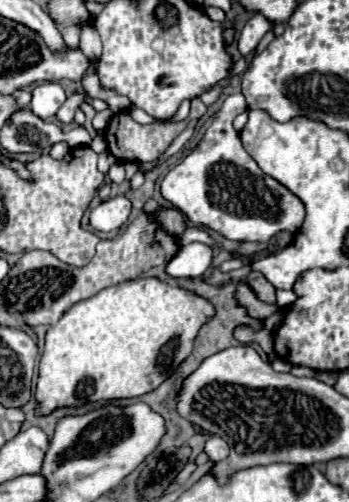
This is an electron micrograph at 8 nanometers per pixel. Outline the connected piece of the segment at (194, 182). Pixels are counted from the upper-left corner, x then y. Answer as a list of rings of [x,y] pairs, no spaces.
[[[242,94],[228,96],[198,146],[194,146],[180,164],[168,170],[160,192],[164,200],[196,226],[214,230],[228,240],[268,242],[282,230],[298,232],[304,220],[304,204],[278,180],[266,176],[244,150],[238,132],[232,128],[232,120],[246,108]]]

